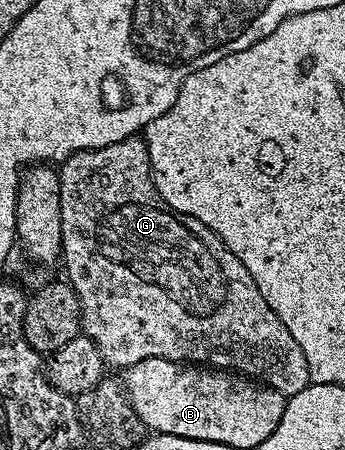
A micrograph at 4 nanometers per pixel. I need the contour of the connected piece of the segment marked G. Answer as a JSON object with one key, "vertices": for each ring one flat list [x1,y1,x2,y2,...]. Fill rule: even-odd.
{"vertices":[[133,137,123,139,114,145,106,145,102,149,90,149,89,151,73,150,74,153,65,161,59,164,60,172,60,212,62,213,62,264,68,270,67,282,72,284,74,293,78,293,80,302,80,326,83,334,94,341,94,345,100,350,105,364,109,368,120,367,127,369,133,367,138,361,147,359,169,359,175,363,185,365,207,365,212,369,223,369,229,373,235,373,241,377,247,377,253,381,259,381,263,386,271,387,273,391,281,391,284,396,297,395,306,389,310,382,308,378,308,366,306,357,290,337,290,329,278,321,274,309,266,305,266,297,258,293,258,285,254,285,254,277,246,273,246,265,226,249,226,245,211,231,202,221,198,221,189,215,178,213,162,201,158,189,152,180,150,169,150,157,148,147,144,144,143,138]]}

